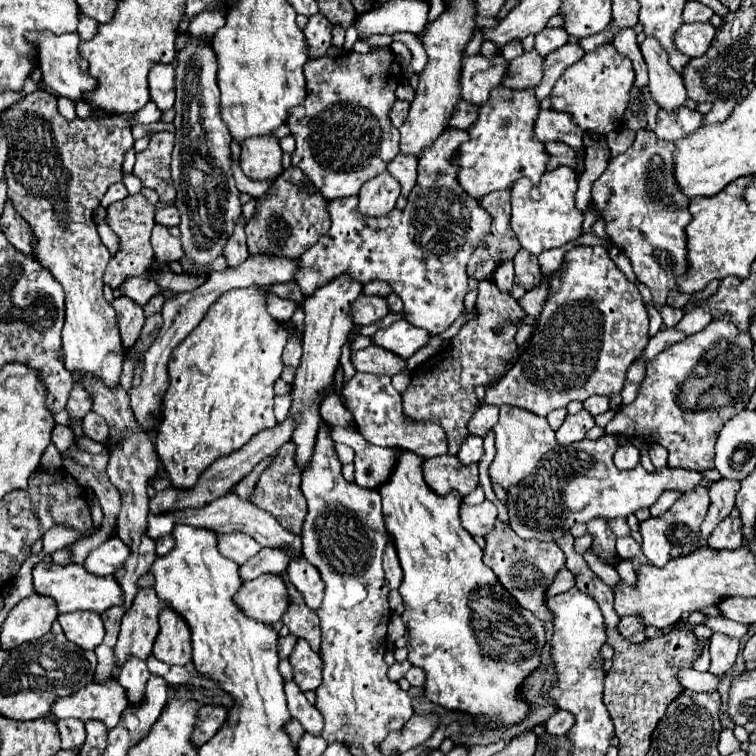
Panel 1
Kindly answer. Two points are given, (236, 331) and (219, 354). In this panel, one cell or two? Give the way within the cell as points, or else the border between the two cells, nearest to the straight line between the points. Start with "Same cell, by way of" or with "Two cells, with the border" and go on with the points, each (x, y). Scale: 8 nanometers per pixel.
Same cell, by way of (229, 341)

